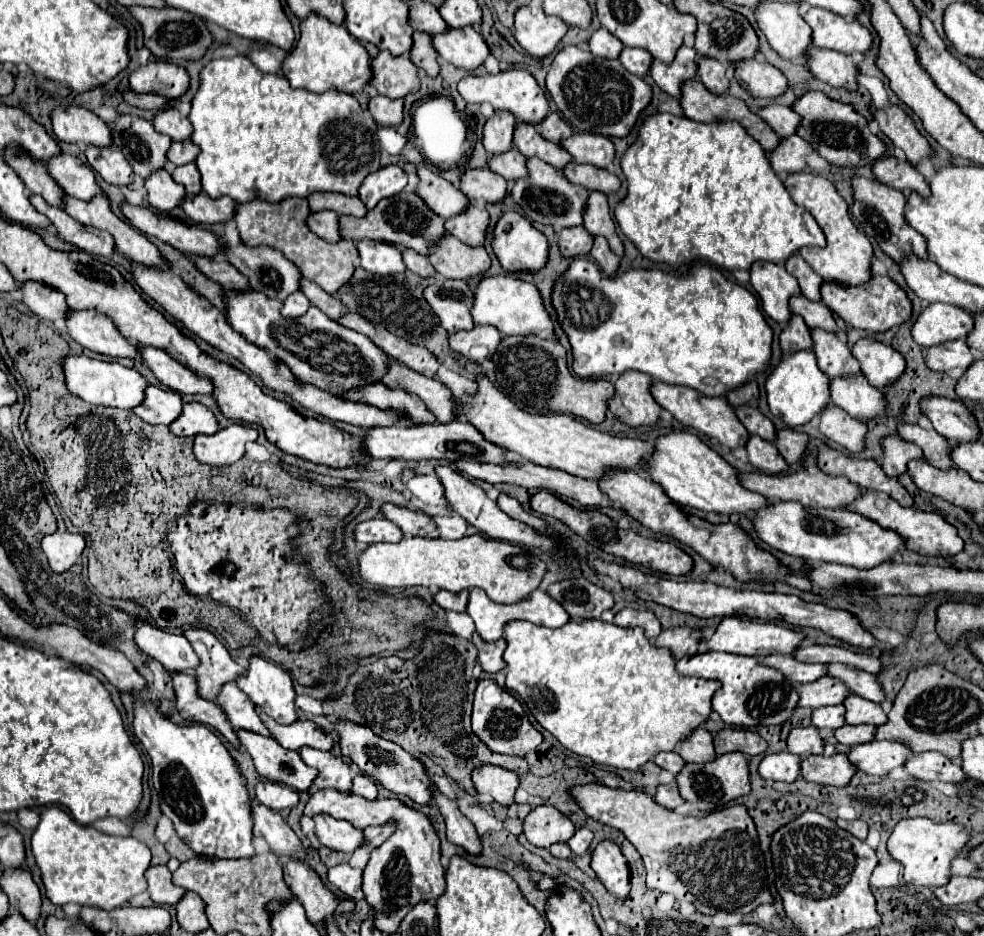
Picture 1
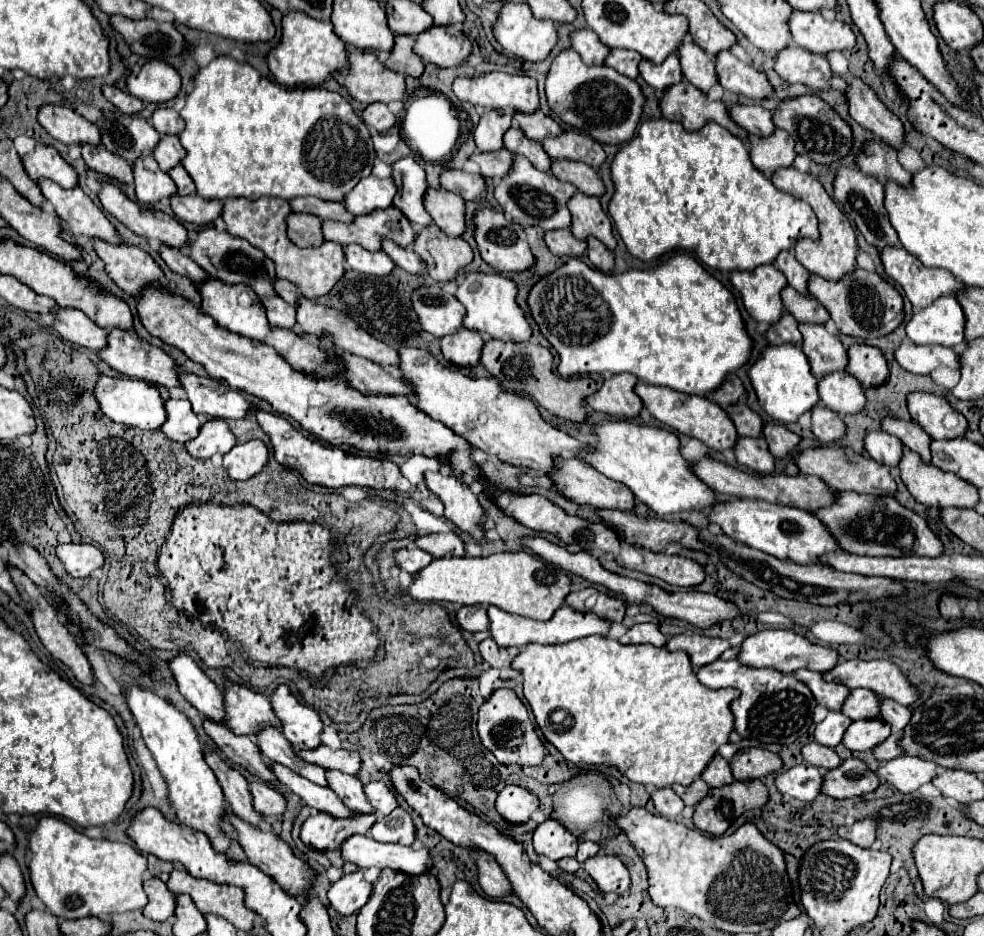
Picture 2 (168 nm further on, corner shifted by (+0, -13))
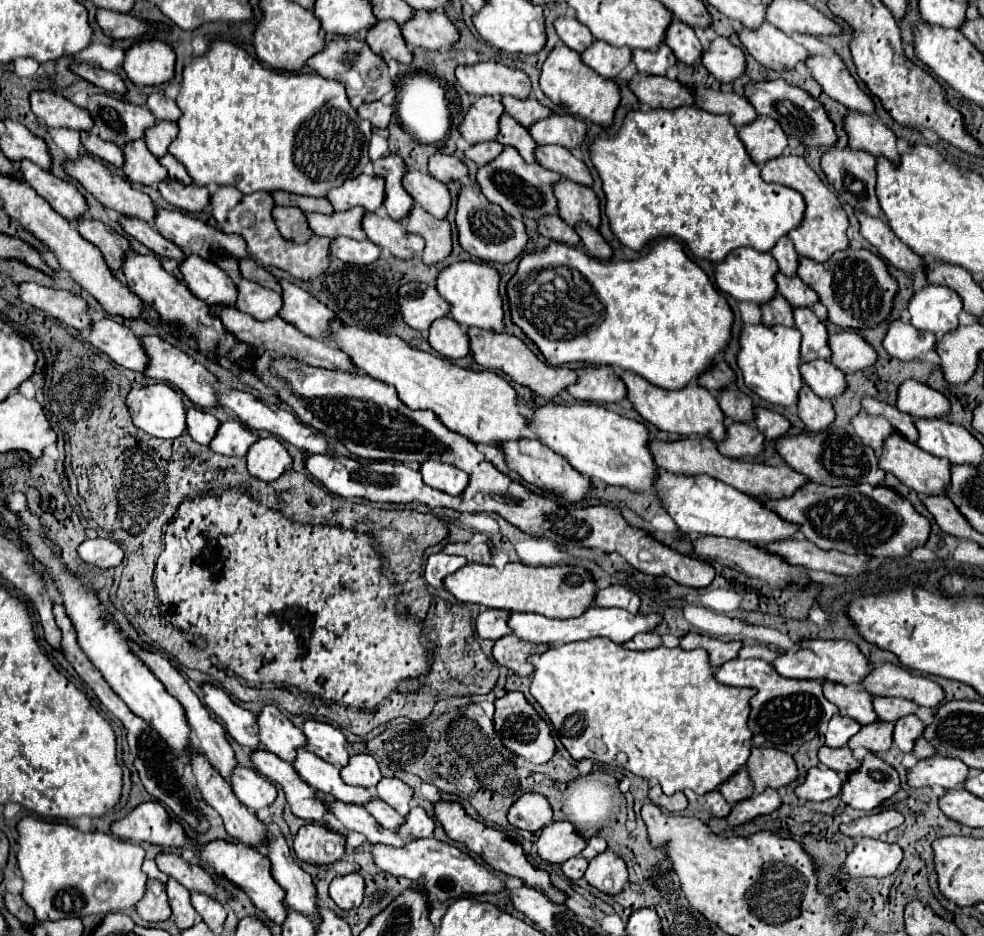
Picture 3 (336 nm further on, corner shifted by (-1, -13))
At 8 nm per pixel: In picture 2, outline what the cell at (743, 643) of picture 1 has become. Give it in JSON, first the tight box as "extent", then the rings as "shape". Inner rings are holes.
{"extent":[737,631,839,673],"shape":[[[761,631],[743,641],[741,653],[737,659],[749,667],[771,667],[781,673],[793,673],[797,669],[811,669],[811,671],[823,673],[823,671],[831,671],[831,667],[835,667],[839,653],[831,647],[815,645],[807,637],[797,635],[793,631]]]}

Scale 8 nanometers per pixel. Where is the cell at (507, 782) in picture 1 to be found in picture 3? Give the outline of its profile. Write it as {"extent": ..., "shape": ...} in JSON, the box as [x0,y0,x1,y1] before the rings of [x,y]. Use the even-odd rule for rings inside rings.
{"extent":[508,793,552,831],"shape":[[[524,793],[508,811],[510,825],[526,831],[538,831],[552,821],[552,807],[540,793]]]}

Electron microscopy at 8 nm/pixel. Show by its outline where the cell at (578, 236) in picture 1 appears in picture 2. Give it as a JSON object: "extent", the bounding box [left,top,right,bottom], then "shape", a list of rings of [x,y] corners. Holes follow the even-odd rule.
{"extent":[545,229,587,257],"shape":[[[555,229],[555,231],[545,231],[545,243],[549,251],[557,257],[583,257],[587,251],[587,243],[581,239],[575,239],[569,229]]]}

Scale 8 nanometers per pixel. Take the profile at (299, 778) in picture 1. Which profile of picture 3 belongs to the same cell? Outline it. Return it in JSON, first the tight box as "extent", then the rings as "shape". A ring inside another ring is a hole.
{"extent":[324,799,404,847],"shape":[[[324,799],[324,805],[346,829],[362,833],[370,843],[386,843],[392,847],[404,845],[402,837],[398,837],[394,831],[380,827],[380,823],[376,823],[376,819],[368,811],[364,811],[362,805],[340,803],[338,799],[330,799],[330,801]]]}

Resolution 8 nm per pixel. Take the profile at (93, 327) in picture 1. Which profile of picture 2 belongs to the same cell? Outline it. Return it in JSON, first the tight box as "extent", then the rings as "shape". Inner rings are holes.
{"extent":[99,329,181,387],"shape":[[[113,329],[109,333],[109,347],[101,349],[99,357],[107,365],[111,365],[115,371],[119,371],[131,379],[141,379],[141,381],[149,381],[149,383],[165,385],[165,387],[181,387],[177,361],[171,355],[167,355],[161,347],[155,347],[155,345],[139,339],[135,333],[129,333],[123,329]]]}

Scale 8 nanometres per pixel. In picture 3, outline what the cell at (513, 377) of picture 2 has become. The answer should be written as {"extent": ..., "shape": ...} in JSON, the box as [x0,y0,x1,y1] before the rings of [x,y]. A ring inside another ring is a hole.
{"extent":[468,329,578,401],"shape":[[[468,329],[468,335],[470,335],[470,351],[478,365],[486,369],[502,371],[514,383],[530,387],[536,395],[544,397],[546,401],[554,401],[564,391],[564,387],[570,387],[578,381],[576,371],[568,367],[550,367],[538,355],[534,355],[532,349],[524,341],[520,341],[514,335],[508,335],[508,333],[496,335],[494,331],[484,331],[484,329]]]}

